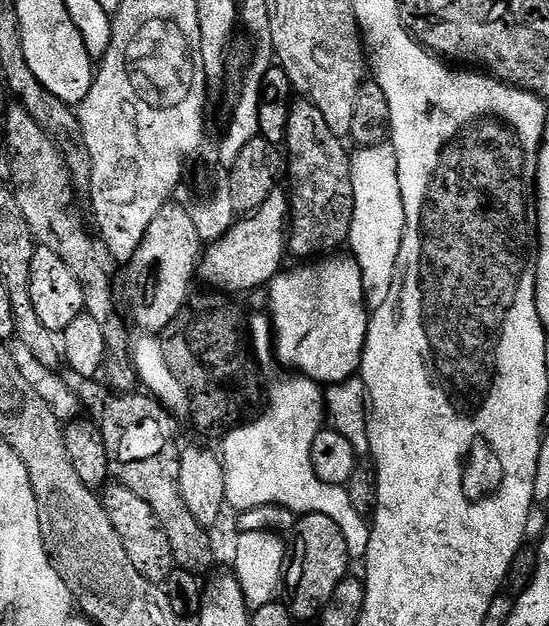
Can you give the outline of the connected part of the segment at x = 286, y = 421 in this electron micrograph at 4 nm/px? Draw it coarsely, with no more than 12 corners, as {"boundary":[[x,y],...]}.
{"boundary":[[298,373],[222,436],[227,507],[324,515],[367,558],[371,523],[313,469],[324,388]]}

